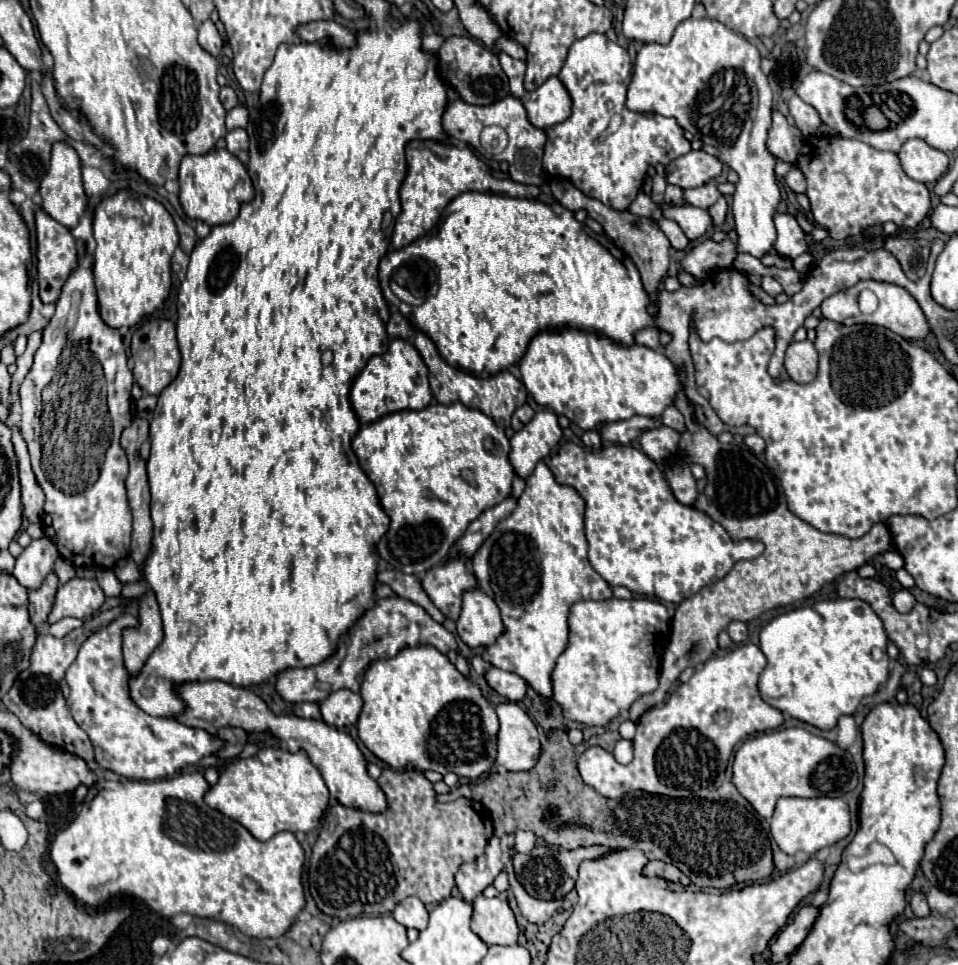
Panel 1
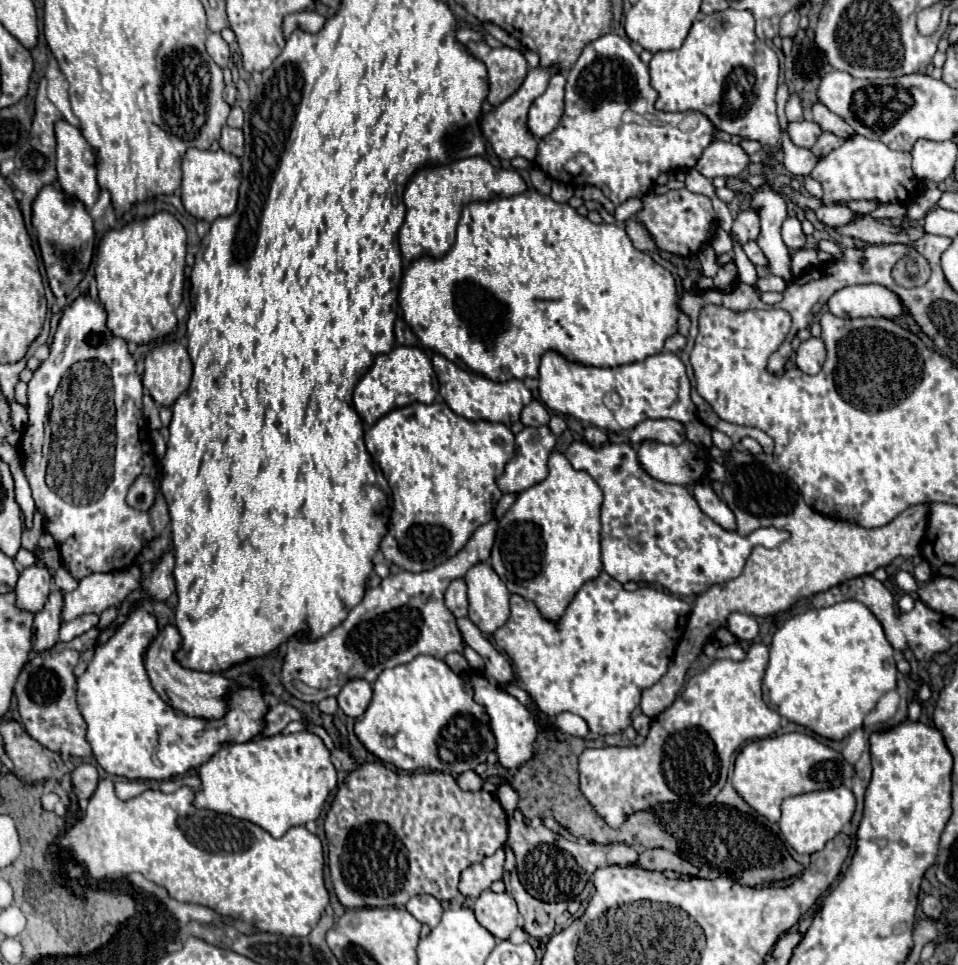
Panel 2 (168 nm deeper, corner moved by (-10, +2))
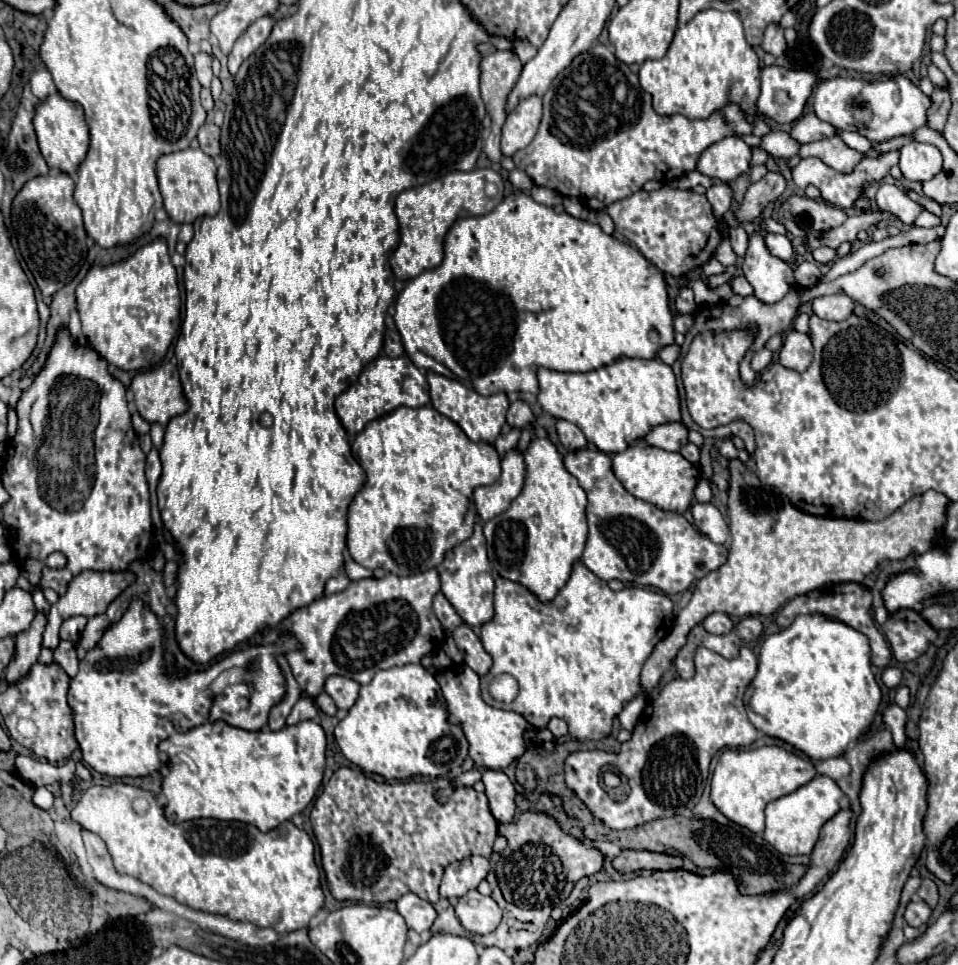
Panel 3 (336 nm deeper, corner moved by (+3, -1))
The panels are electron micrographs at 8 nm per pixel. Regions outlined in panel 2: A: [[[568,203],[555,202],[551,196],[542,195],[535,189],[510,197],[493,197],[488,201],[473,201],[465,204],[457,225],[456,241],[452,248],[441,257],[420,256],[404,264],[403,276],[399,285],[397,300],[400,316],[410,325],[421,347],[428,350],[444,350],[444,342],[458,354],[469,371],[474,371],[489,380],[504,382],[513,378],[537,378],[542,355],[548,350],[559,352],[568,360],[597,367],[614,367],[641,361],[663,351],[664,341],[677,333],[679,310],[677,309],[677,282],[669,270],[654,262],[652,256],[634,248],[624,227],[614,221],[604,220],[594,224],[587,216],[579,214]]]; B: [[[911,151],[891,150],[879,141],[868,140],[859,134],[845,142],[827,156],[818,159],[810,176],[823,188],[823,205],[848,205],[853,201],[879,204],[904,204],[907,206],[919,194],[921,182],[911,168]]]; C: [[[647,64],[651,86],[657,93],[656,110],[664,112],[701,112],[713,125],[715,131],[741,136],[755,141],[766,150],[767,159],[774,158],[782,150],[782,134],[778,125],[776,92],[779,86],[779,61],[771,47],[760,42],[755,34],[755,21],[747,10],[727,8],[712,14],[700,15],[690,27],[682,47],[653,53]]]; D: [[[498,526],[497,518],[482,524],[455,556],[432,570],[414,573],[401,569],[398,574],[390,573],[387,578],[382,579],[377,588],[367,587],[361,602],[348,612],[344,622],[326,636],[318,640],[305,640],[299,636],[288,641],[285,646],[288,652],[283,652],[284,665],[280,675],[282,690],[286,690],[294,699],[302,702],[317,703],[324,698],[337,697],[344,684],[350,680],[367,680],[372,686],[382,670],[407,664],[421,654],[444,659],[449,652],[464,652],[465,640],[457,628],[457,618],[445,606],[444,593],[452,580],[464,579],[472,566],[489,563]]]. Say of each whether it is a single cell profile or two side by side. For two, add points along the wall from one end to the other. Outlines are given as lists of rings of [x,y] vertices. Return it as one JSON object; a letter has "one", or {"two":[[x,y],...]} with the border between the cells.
{"A":"one","B":"one","C":"one","D":"one"}

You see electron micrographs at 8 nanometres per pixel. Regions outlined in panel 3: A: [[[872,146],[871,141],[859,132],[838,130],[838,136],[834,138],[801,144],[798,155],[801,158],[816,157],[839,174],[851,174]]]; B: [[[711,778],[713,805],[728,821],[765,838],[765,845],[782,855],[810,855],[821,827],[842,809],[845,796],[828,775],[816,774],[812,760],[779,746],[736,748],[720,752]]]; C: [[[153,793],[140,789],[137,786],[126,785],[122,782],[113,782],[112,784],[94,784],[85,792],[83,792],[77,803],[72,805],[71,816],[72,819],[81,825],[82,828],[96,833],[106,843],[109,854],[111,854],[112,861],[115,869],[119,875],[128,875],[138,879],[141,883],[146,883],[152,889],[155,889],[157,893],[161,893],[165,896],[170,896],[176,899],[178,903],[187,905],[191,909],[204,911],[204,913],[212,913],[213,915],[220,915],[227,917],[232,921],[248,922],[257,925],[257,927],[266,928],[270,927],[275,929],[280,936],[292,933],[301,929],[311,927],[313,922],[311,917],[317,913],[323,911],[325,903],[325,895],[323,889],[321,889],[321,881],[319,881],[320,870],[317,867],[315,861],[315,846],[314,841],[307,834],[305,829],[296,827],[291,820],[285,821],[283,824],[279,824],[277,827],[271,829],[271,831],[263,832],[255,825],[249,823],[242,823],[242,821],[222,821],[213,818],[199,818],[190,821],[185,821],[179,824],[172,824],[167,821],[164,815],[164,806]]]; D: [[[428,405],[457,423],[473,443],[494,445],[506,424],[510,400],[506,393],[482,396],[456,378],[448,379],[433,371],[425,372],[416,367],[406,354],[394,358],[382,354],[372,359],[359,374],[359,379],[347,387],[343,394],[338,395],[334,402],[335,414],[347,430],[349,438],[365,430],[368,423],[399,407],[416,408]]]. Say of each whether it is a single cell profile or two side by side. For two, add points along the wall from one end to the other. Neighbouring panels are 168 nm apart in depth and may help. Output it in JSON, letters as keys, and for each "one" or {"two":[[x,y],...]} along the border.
{"A":{"two":[[838,136],[848,146],[863,155]]},"B":{"two":[[816,776],[791,792],[775,798],[765,807],[765,826],[760,836]]},"C":"one","D":{"two":[[426,372],[425,378],[428,385],[430,404]]}}

